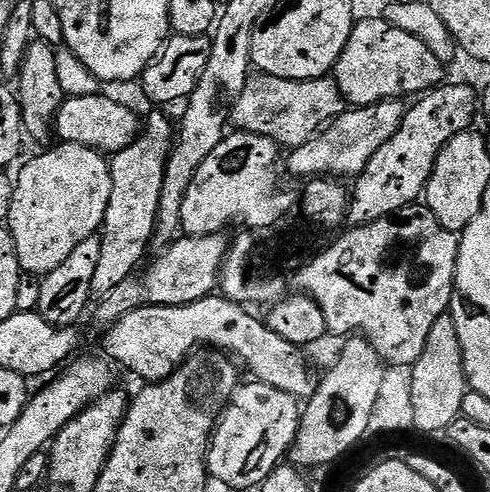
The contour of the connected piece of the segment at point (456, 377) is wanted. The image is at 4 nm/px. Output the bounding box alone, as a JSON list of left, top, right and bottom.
[411,312,467,434]

